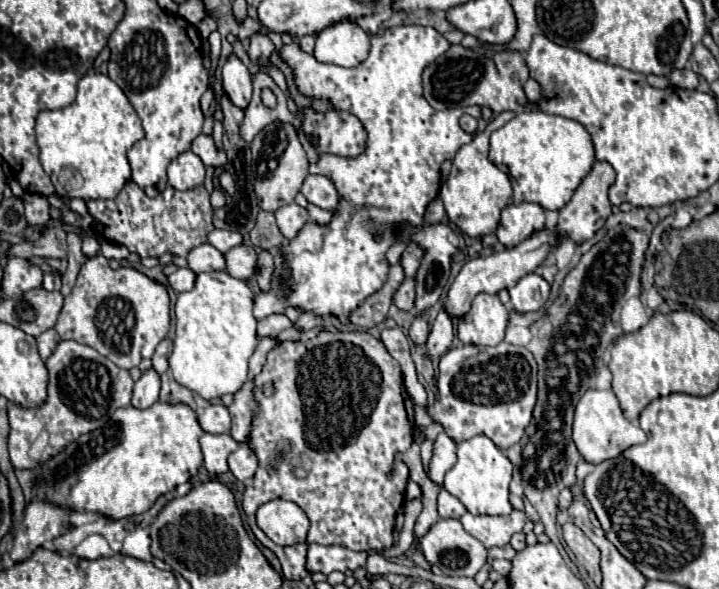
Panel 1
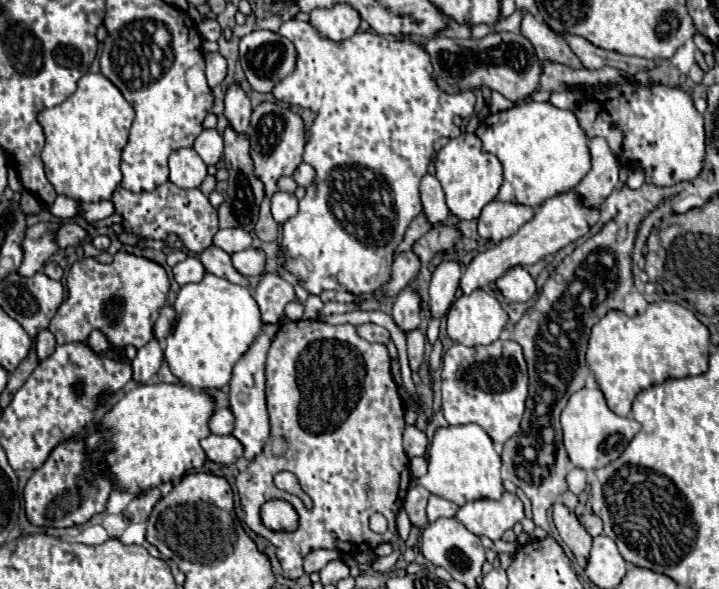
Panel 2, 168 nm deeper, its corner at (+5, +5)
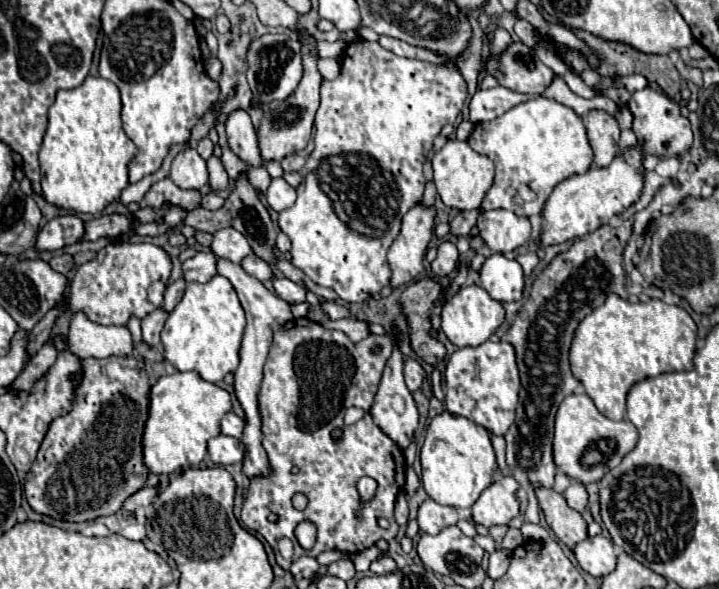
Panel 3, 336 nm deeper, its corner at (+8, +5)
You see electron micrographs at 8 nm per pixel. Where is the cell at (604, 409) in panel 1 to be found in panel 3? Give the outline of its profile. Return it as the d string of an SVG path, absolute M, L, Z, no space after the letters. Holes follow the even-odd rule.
M587 394L567 396L555 416L555 436L553 436L553 460L569 478L591 484L599 482L609 470L619 466L623 456L637 446L639 434L629 420L609 420L593 404Z

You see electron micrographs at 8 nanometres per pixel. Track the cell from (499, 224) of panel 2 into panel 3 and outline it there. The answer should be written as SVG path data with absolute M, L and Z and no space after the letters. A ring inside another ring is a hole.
M481 210L477 220L479 236L493 252L513 252L529 242L529 218L509 210Z

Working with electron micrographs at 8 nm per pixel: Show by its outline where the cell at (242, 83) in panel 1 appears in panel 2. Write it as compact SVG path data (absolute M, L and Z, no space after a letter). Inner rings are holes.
M234 82L232 86L228 86L226 98L224 98L224 114L234 130L246 132L246 128L250 124L252 106L250 106L250 98L242 90L240 82Z

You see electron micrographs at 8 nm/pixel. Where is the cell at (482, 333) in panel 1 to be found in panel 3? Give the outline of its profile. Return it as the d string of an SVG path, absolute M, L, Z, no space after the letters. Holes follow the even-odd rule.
M473 284L473 286L461 286L445 304L441 310L441 330L445 332L445 336L457 346L479 346L485 340L491 338L491 334L501 326L501 322L505 320L505 310L503 306L493 300L481 286Z

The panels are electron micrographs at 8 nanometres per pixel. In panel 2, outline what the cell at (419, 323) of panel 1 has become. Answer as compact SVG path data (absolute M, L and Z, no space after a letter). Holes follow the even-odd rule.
M410 330L406 334L408 340L408 358L410 358L410 368L412 372L418 372L418 366L424 360L424 344L426 344L426 336L420 330Z

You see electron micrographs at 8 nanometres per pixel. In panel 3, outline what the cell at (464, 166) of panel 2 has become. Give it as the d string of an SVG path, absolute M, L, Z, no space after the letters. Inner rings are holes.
M447 140L447 144L433 156L433 170L435 170L435 186L445 206L457 210L473 210L481 206L481 200L489 186L493 184L495 166L489 158L477 154L467 142L461 140Z

